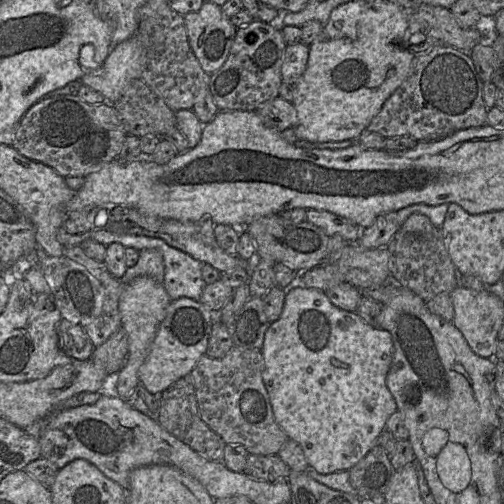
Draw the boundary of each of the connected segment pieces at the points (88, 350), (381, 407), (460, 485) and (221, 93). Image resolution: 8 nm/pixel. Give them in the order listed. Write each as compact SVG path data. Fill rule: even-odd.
M62 319L57 327L58 347L73 361L91 358L94 346L82 326Z
M292 285L286 290L280 317L265 332L261 352L263 382L276 423L303 449L309 467L320 474L349 471L378 443L389 417L397 411L387 386L393 360L391 334L367 324L357 314L334 306L325 292Z
M448 441L437 455L436 468L443 485L458 494L471 481L471 462L465 447Z
M253 19L248 25L237 28L226 61L210 76L209 91L218 109L255 111L263 102L278 97L286 47L281 30L269 23Z

